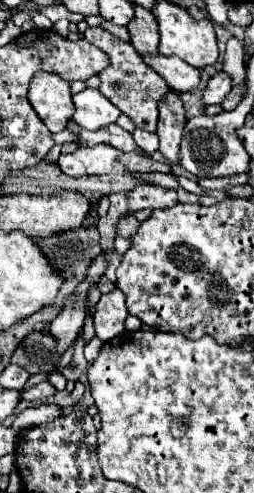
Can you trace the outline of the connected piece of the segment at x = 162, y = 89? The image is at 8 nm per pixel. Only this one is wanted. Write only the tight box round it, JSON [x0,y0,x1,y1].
[84,28,170,132]

